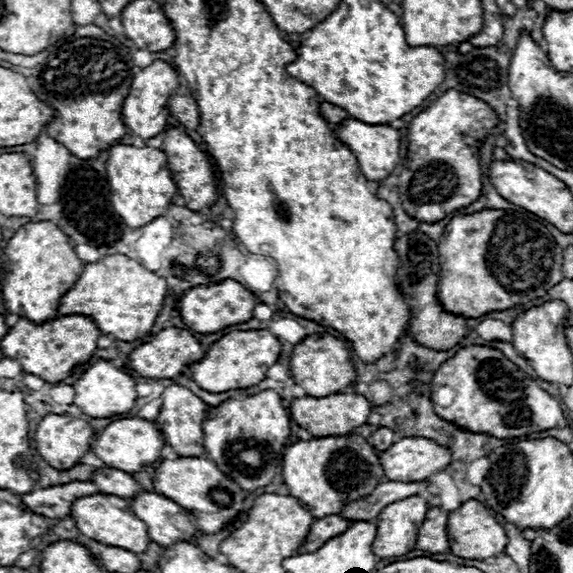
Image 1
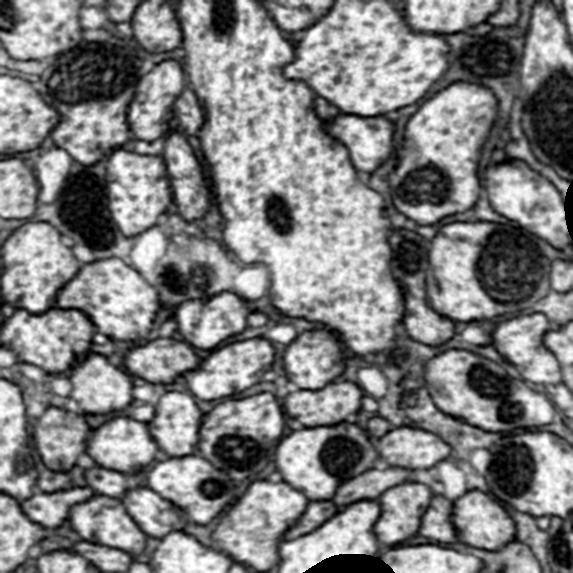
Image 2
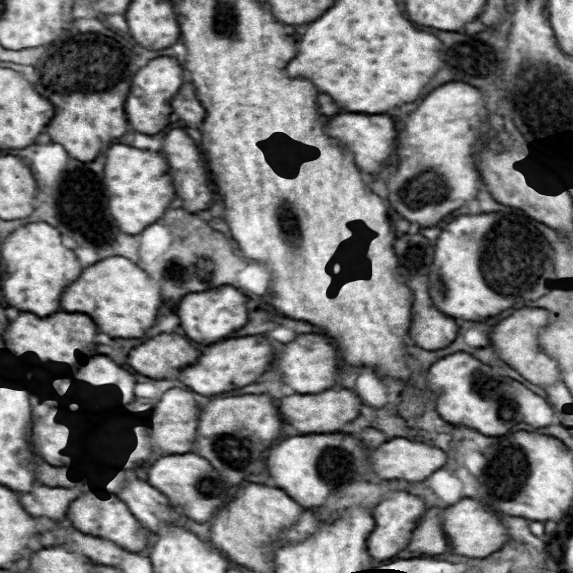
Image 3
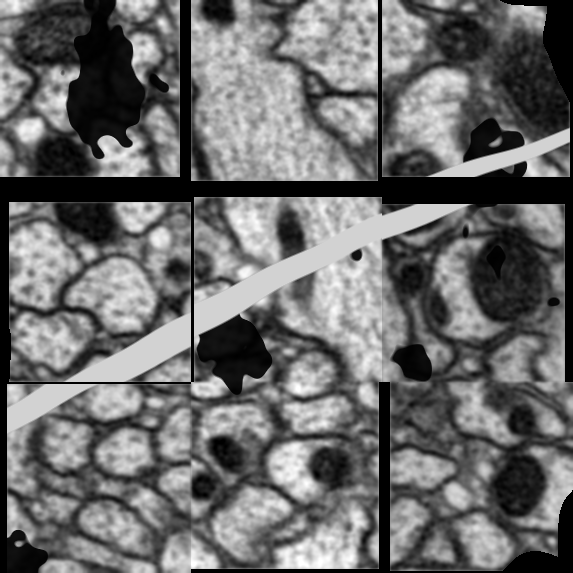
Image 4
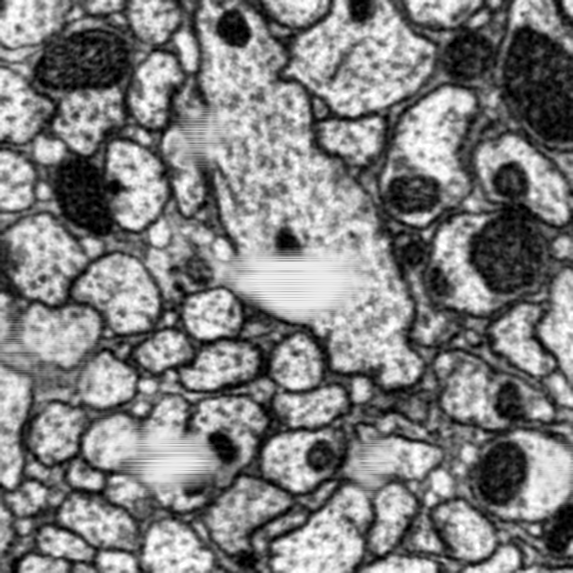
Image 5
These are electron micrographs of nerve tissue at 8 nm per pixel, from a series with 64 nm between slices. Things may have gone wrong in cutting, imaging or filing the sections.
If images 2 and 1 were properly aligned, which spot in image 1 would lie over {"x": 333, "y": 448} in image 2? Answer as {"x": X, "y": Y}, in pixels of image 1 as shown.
{"x": 334, "y": 461}

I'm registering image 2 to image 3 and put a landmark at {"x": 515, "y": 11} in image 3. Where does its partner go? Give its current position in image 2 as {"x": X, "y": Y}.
{"x": 529, "y": 8}

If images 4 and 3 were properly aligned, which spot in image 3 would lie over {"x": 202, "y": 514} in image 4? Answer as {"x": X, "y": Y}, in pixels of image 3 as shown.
{"x": 204, "y": 514}

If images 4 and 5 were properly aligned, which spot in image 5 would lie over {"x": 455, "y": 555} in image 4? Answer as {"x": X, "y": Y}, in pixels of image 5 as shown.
{"x": 442, "y": 543}

